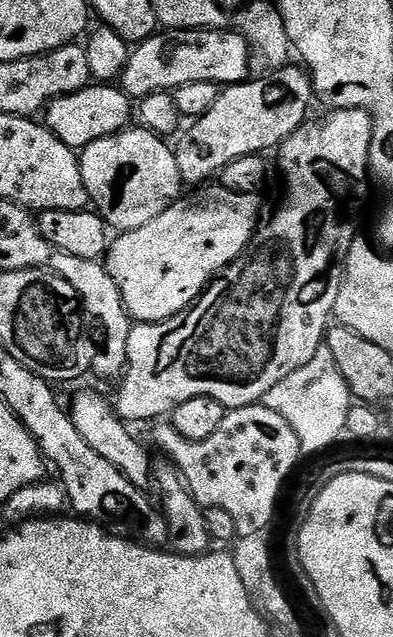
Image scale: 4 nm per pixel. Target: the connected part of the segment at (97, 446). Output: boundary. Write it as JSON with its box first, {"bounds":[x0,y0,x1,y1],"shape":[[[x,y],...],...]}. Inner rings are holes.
{"bounds":[71,391,154,492],"shape":[[[81,391],[73,399],[71,414],[75,429],[79,429],[79,437],[99,453],[111,465],[115,465],[131,480],[139,490],[148,492],[154,486],[151,474],[151,458],[145,452],[145,447],[139,440],[133,439],[133,435],[128,431],[126,420],[117,413],[116,406],[105,395],[100,395],[97,391]]]}

